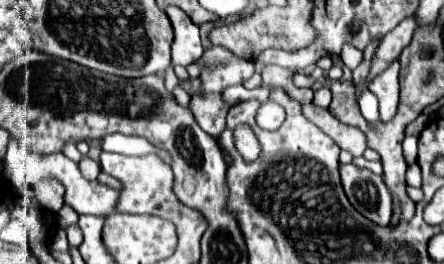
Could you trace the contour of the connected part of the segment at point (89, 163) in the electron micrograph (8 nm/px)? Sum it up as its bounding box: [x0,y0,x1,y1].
[79,156,101,178]

